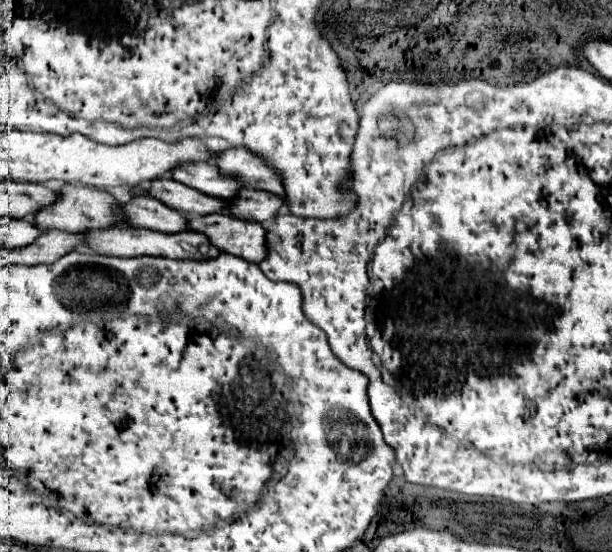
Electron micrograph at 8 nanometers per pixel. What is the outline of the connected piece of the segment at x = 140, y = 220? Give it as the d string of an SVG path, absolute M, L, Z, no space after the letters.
M135 196L131 202L123 204L123 214L127 222L135 228L149 228L159 232L183 232L187 230L187 216L179 210L167 208L151 196Z

